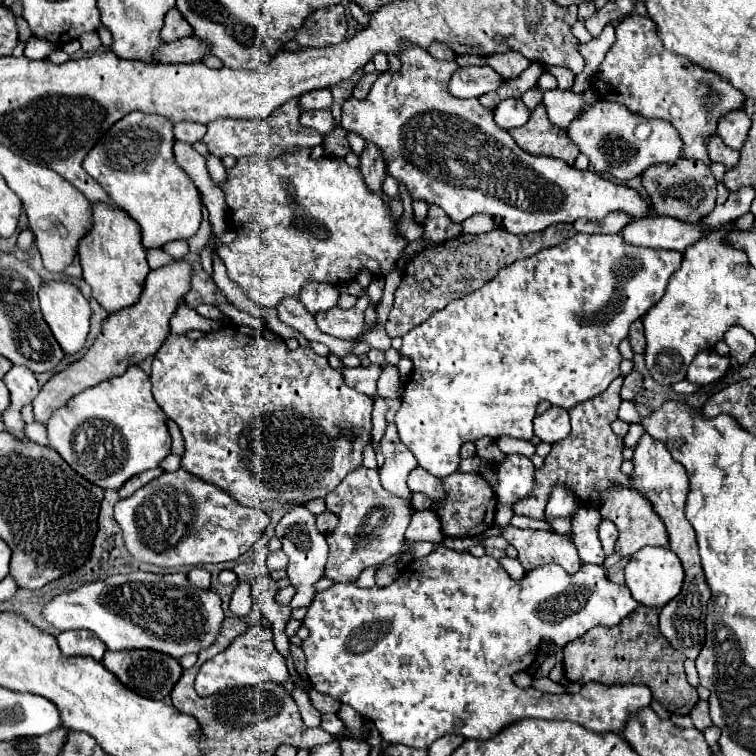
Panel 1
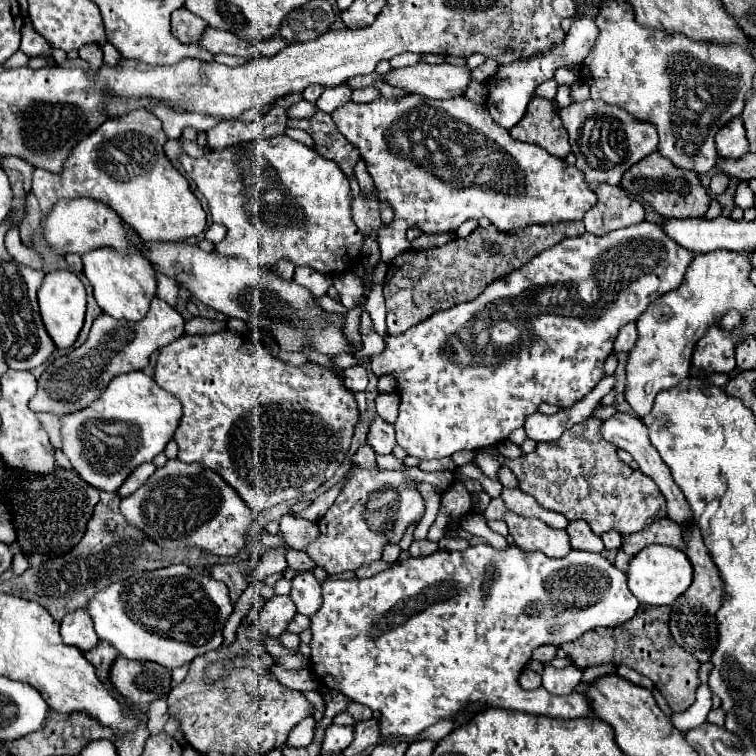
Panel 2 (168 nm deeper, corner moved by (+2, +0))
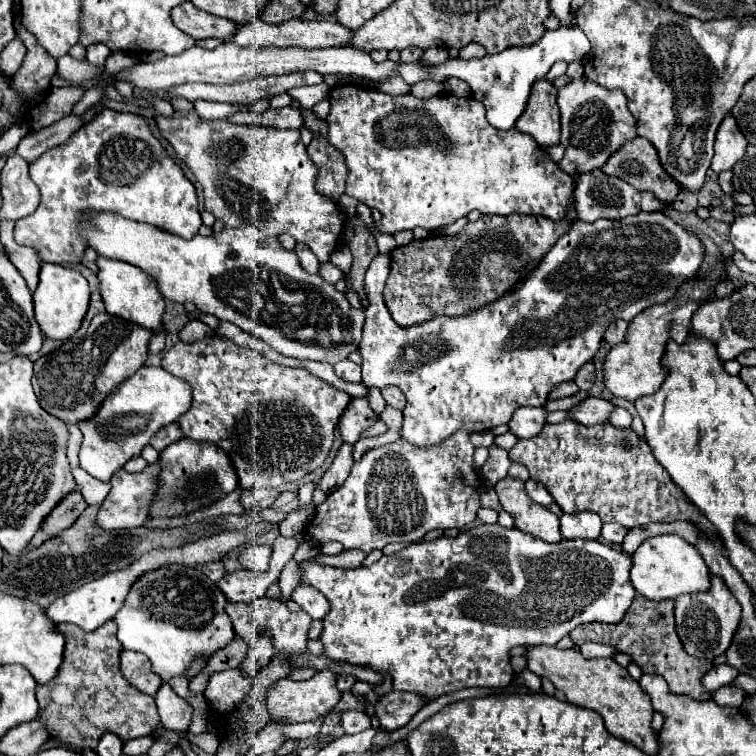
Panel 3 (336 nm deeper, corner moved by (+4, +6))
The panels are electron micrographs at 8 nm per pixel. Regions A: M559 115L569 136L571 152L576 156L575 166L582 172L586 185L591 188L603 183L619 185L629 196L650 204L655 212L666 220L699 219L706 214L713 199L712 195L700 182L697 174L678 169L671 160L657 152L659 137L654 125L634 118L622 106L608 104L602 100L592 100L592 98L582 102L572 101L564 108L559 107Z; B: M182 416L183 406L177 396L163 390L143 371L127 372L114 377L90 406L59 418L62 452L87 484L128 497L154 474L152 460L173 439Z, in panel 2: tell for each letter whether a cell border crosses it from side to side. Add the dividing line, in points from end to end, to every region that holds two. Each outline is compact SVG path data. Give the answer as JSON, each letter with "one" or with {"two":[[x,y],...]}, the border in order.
{"A":{"two":[[656,151],[652,151],[646,157],[636,161],[621,176],[619,185]]},"B":{"two":[[151,462],[144,462],[138,465],[125,478],[116,490],[117,492]]}}

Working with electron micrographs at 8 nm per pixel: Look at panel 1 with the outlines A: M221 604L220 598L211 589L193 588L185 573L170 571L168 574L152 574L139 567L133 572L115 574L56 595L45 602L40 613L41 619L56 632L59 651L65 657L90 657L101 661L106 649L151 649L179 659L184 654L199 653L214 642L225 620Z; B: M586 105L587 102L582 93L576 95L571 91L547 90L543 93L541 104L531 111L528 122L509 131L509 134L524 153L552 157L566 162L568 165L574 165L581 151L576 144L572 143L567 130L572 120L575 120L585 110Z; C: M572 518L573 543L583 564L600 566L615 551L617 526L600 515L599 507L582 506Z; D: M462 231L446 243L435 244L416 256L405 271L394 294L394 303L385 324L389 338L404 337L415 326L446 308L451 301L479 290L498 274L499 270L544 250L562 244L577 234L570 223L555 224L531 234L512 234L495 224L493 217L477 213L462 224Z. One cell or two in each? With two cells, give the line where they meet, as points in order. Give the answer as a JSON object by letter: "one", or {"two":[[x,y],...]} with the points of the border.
{"A":{"two":[[56,632],[67,629],[87,629],[107,648]]},"B":{"two":[[542,103],[547,117],[555,125],[566,130]]},"C":{"two":[[603,518],[598,522],[597,536],[606,556]]},"D":{"two":[[499,227],[485,232],[463,233]]}}

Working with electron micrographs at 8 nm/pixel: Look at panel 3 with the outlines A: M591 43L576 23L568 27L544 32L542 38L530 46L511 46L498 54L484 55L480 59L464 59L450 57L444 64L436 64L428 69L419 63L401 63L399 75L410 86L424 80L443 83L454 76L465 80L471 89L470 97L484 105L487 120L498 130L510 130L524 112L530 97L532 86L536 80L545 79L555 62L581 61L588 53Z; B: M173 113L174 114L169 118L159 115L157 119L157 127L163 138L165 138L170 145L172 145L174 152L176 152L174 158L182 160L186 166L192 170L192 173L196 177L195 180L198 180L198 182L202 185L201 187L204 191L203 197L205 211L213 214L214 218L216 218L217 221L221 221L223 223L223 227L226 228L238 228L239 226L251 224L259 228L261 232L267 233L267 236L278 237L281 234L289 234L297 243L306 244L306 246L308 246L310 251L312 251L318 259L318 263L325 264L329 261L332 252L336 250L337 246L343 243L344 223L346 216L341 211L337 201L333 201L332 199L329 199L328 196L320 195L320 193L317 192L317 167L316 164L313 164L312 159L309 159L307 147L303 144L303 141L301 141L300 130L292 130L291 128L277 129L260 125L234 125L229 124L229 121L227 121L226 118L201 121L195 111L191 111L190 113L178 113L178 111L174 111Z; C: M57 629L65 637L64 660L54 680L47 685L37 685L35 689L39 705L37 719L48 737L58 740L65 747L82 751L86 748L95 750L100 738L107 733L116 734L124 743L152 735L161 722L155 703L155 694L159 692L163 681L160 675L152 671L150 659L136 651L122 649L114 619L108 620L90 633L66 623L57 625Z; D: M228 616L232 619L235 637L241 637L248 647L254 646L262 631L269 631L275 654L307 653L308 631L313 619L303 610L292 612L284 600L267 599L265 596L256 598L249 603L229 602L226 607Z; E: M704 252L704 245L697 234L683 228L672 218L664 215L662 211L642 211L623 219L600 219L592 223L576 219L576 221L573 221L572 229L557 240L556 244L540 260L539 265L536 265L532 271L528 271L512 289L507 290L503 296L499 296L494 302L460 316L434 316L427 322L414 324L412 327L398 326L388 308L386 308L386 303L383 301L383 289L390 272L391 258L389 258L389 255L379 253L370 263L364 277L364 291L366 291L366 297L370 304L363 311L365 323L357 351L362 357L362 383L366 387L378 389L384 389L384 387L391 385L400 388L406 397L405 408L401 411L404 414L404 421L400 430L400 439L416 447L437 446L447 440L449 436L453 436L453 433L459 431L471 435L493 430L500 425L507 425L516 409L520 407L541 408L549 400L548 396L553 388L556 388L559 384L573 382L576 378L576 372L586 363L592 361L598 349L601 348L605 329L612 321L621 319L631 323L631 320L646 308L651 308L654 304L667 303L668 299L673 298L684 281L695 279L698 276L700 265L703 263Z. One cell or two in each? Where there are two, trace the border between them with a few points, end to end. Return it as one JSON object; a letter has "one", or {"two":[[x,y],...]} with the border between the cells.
{"A":"one","B":"one","C":{"two":[[122,649],[119,654],[120,674],[139,691],[154,697]]},"D":"one","E":"one"}

